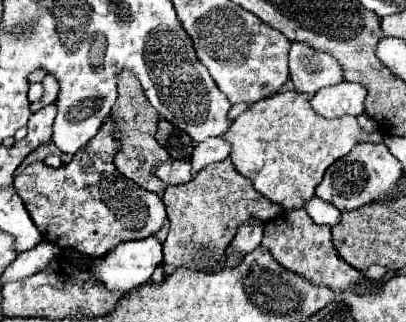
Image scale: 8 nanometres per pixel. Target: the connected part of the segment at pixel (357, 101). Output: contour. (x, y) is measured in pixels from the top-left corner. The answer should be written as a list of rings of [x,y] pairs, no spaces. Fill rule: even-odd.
[[[339,82],[319,90],[311,98],[311,108],[325,118],[339,118],[345,114],[363,114],[363,100],[367,90],[355,82]]]

